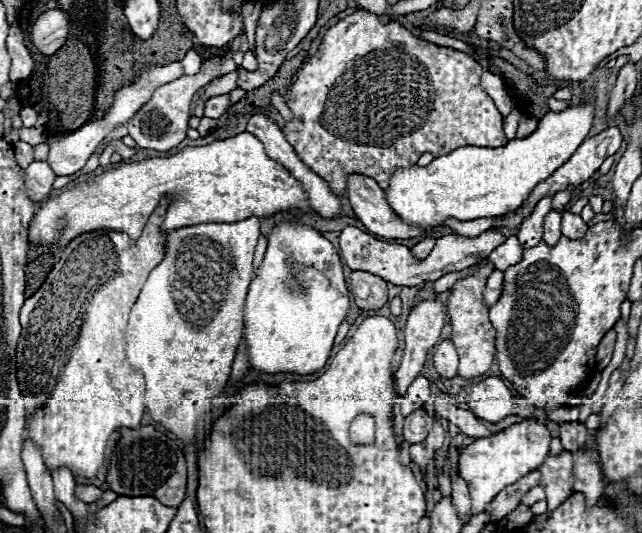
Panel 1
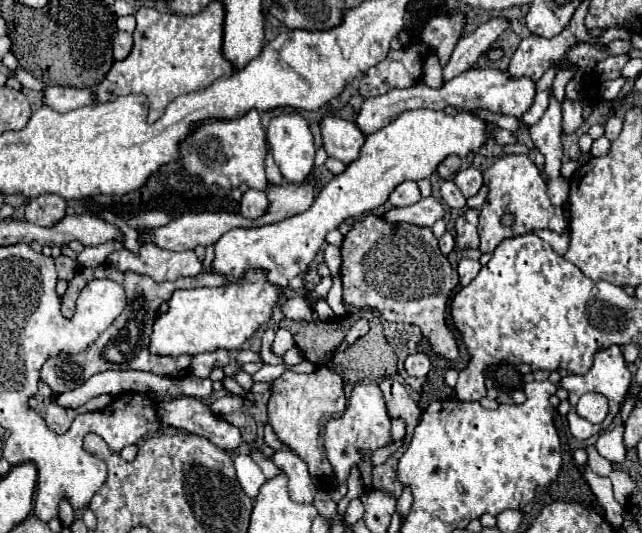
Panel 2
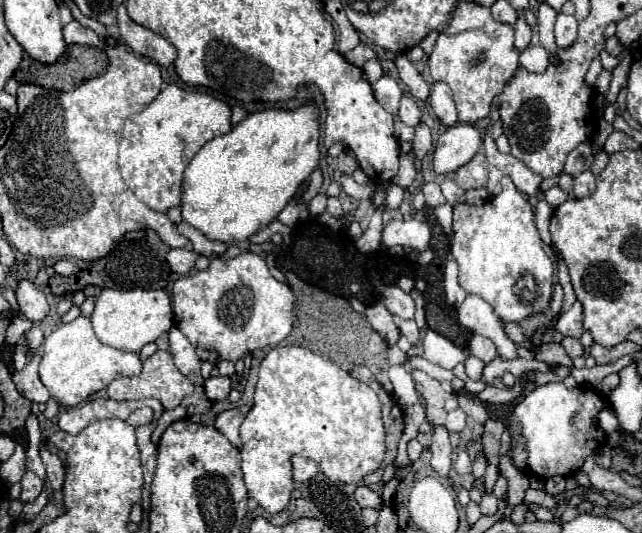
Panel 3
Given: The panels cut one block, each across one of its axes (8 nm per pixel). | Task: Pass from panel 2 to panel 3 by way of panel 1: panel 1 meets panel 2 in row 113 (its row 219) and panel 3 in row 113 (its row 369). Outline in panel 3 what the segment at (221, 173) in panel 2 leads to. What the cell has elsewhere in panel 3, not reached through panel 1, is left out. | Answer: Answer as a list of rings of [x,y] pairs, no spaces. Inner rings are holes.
[[[168,84],[140,112],[126,120],[120,142],[120,172],[128,188],[156,212],[180,206],[184,170],[196,152],[212,138],[232,130],[230,106],[204,92]]]

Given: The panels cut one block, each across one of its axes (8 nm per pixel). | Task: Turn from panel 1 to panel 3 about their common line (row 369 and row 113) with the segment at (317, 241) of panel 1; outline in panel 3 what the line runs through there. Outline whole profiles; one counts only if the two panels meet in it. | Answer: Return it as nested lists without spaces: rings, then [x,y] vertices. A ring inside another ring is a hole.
[[[306,104],[296,110],[266,108],[246,116],[228,134],[210,140],[188,164],[184,172],[182,218],[210,240],[236,244],[266,228],[294,198],[300,184],[314,172],[320,162],[320,110]]]

